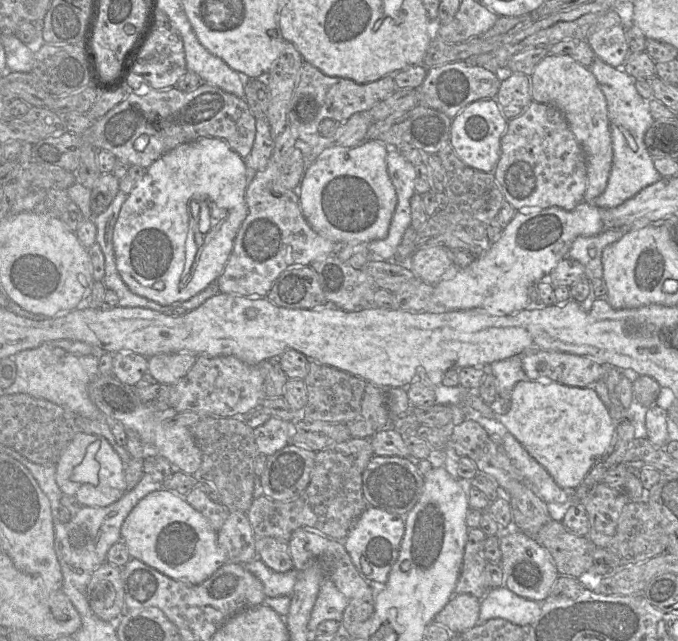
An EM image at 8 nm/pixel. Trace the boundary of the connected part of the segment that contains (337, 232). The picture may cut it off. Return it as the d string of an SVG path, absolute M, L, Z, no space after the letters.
M365 139L354 147L326 148L309 164L299 185L302 213L320 236L337 244L385 239L397 205L397 193L387 169L389 146Z

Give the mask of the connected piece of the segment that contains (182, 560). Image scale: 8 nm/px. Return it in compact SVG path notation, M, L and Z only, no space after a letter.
M167 489L143 497L124 520L120 533L130 558L186 583L202 583L228 561L225 551L218 545L217 532L208 520L184 496Z

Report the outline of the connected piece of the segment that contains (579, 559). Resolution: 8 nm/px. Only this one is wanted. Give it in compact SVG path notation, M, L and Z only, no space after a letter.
M550 520L534 536L550 553L559 575L578 578L588 571L595 547L586 536L568 531L562 522Z

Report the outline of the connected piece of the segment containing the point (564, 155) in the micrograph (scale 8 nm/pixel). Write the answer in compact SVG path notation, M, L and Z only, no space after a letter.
M532 101L524 113L508 121L494 175L505 200L516 211L553 206L570 211L585 199L586 156L563 112L550 104Z

